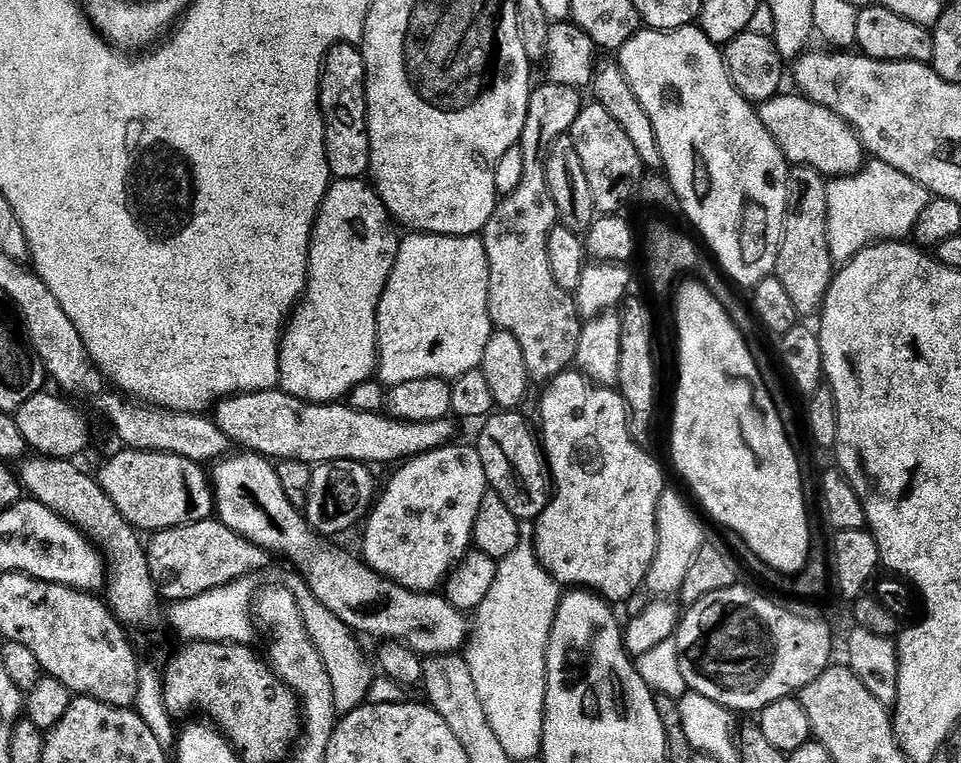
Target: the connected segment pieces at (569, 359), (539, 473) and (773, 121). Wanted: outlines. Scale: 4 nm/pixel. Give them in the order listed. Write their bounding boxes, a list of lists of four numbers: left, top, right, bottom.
[[482,82,582,382],[474,410,550,522],[758,94,838,178]]

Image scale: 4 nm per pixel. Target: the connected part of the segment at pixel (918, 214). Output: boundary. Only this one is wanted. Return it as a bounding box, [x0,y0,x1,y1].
[828,158,930,266]

